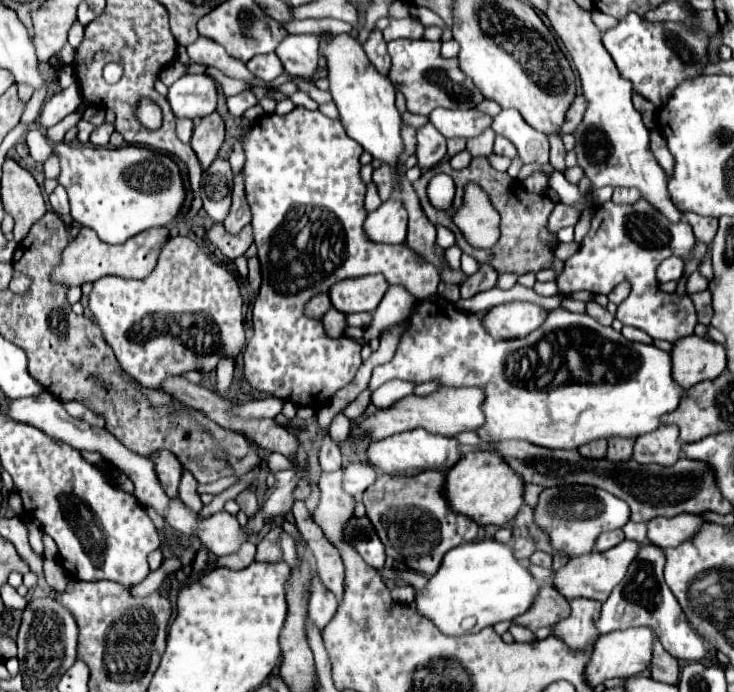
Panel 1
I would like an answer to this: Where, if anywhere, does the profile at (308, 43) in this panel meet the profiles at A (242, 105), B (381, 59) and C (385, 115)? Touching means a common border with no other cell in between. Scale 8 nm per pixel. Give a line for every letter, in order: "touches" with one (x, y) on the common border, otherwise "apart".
A: apart
B: apart
C: touches (317, 45)

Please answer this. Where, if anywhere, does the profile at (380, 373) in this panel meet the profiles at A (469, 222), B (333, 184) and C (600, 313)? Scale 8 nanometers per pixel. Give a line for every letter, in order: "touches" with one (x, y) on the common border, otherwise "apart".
A: apart
B: touches (425, 296)
C: touches (596, 319)

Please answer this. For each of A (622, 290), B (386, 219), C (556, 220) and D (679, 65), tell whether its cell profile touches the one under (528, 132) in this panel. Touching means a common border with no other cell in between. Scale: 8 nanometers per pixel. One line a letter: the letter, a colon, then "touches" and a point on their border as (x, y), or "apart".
A: apart
B: apart
C: apart
D: apart

